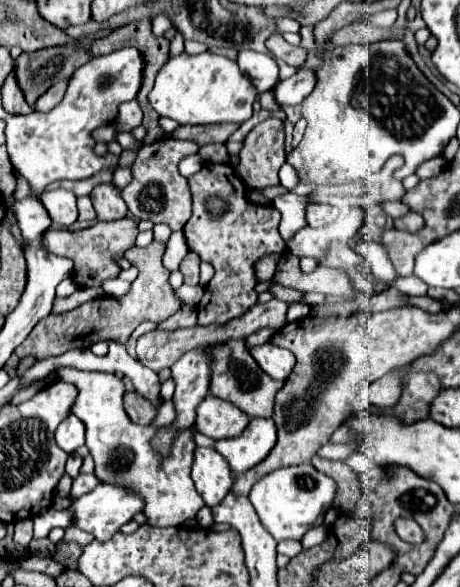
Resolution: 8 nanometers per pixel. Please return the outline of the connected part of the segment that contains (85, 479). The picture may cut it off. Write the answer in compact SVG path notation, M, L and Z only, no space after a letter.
M79 474L75 480L73 480L73 488L71 488L71 496L73 498L79 498L87 492L91 492L95 486L97 486L97 476L95 474Z

